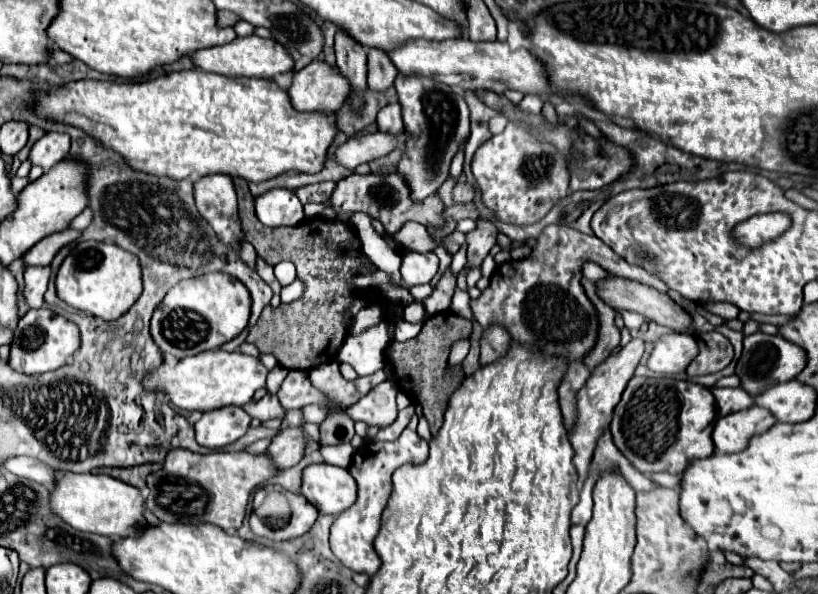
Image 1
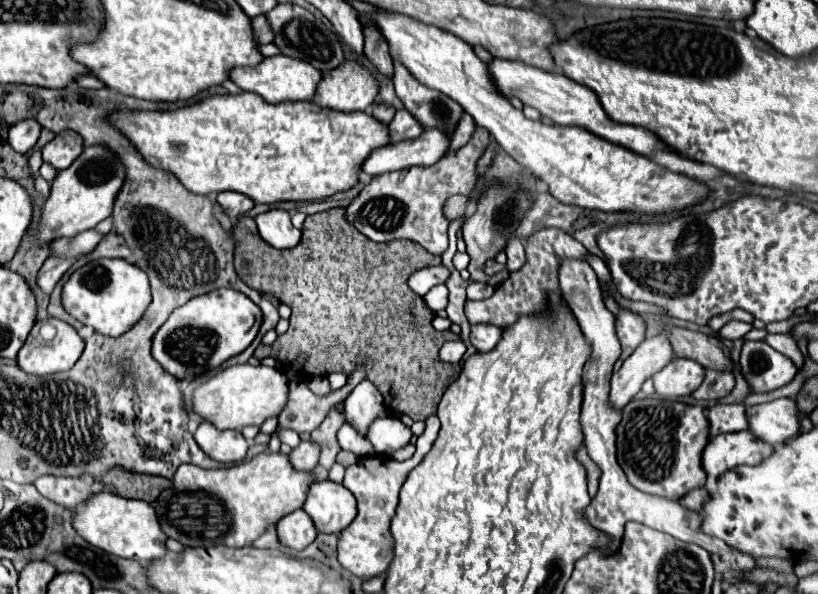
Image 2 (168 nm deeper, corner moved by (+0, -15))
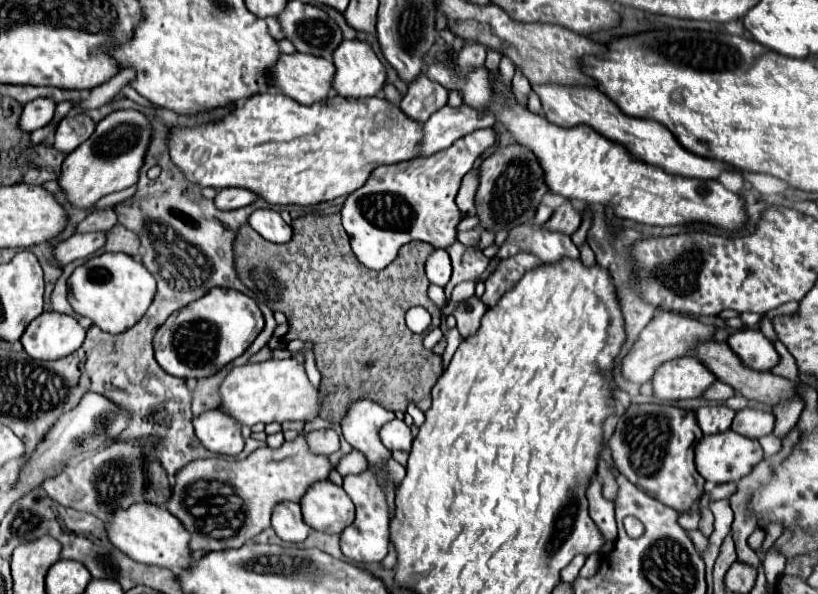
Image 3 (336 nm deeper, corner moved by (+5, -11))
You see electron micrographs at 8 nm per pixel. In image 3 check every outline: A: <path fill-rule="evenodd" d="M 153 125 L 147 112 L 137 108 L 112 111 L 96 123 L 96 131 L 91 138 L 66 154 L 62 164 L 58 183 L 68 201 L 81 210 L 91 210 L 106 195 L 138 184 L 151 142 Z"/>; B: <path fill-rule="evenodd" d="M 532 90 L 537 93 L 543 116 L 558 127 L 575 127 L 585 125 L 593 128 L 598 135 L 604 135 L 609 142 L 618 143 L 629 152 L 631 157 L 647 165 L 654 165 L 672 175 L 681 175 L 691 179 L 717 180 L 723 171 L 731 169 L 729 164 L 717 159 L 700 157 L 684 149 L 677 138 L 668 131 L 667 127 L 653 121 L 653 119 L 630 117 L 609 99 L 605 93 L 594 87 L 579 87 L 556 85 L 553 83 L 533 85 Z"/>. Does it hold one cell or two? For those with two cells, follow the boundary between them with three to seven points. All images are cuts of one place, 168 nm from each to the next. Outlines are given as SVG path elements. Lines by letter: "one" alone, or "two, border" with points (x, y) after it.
A: one
B: one

